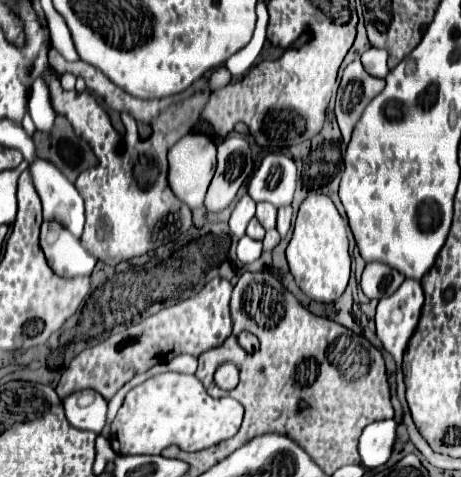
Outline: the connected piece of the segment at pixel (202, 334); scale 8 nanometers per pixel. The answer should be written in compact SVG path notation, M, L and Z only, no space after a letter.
M214 278L196 296L178 300L160 310L158 314L144 318L140 324L130 326L126 332L114 334L104 342L100 342L98 346L82 350L62 372L56 394L60 398L66 398L72 392L92 388L100 392L106 400L110 400L132 376L146 372L154 364L166 362L168 354L170 358L178 354L200 356L202 352L220 346L232 332L230 306L228 306L230 294L232 284L224 278Z

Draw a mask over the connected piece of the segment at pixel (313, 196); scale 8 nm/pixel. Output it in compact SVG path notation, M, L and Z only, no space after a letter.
M310 190L308 198L300 204L292 240L286 250L290 272L300 288L318 302L334 302L348 286L351 273L351 256L346 226L338 214L334 202L316 190Z

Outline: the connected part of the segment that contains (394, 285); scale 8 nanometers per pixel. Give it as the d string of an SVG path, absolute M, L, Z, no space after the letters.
M370 262L364 268L360 284L362 284L362 292L368 298L380 300L380 298L386 298L392 292L396 292L402 282L404 282L404 276L398 270L386 266L382 262Z

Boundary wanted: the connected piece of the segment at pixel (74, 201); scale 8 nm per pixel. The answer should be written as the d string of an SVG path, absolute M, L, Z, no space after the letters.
M36 158L36 162L30 164L30 172L42 200L44 218L58 220L76 238L80 238L84 228L84 202L74 184L66 180L54 164L42 158Z

